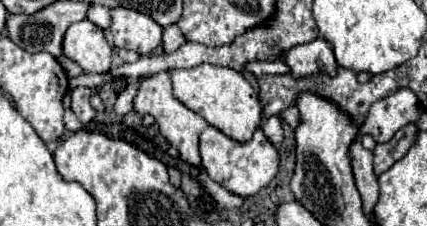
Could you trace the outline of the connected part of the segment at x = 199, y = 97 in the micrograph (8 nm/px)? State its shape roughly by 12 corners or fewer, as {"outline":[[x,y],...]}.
{"outline":[[220,65],[172,69],[174,97],[236,141],[262,125],[258,93]]}

